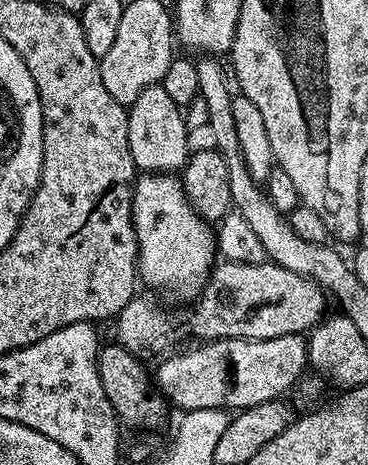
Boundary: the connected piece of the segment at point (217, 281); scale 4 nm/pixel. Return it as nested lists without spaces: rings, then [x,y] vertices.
[[[224,261],[209,272],[204,288],[195,298],[188,329],[200,337],[196,339],[245,337],[247,341],[257,341],[295,333],[304,335],[324,320],[324,300],[326,294],[319,285],[281,265]]]

